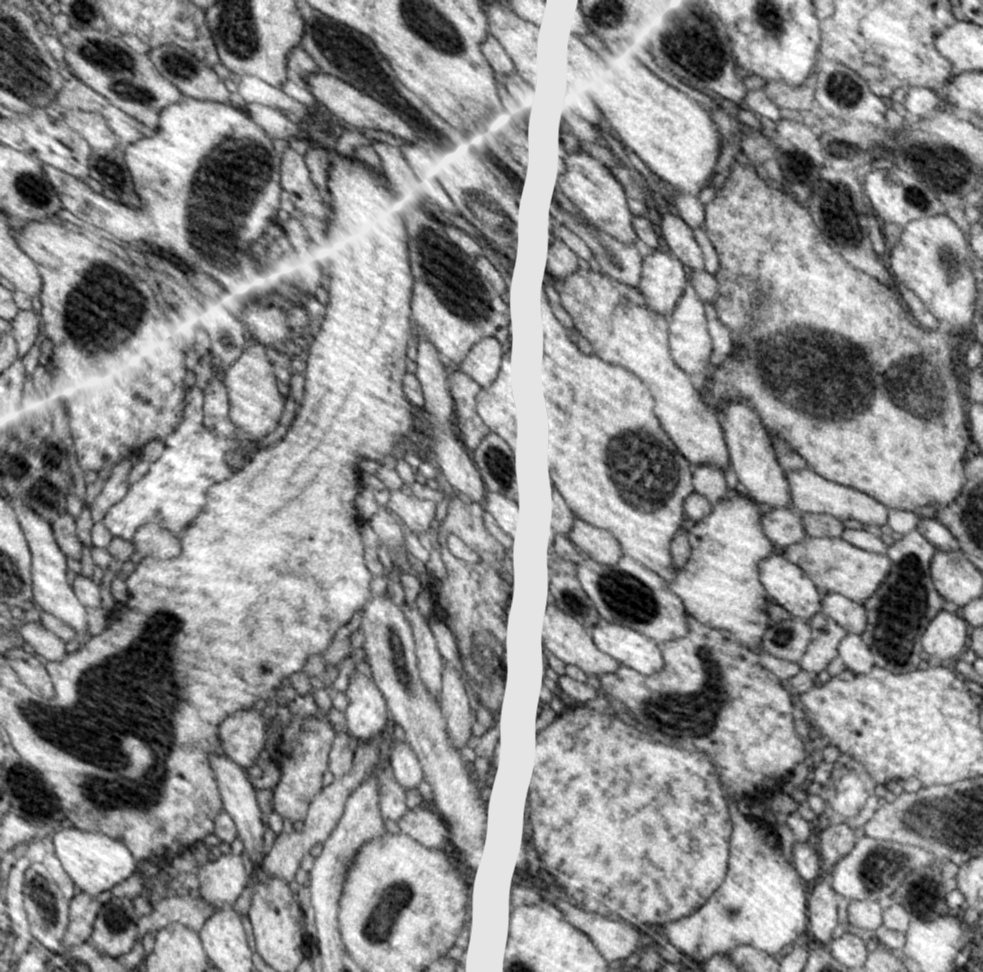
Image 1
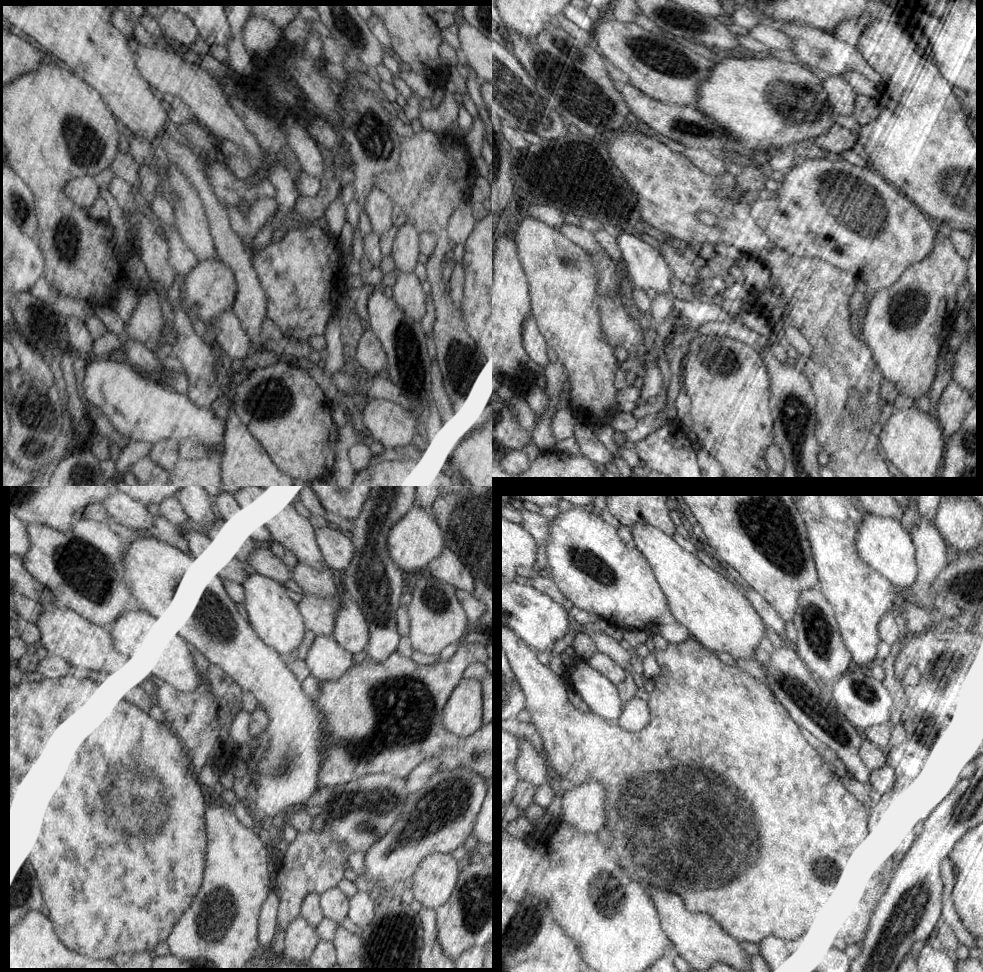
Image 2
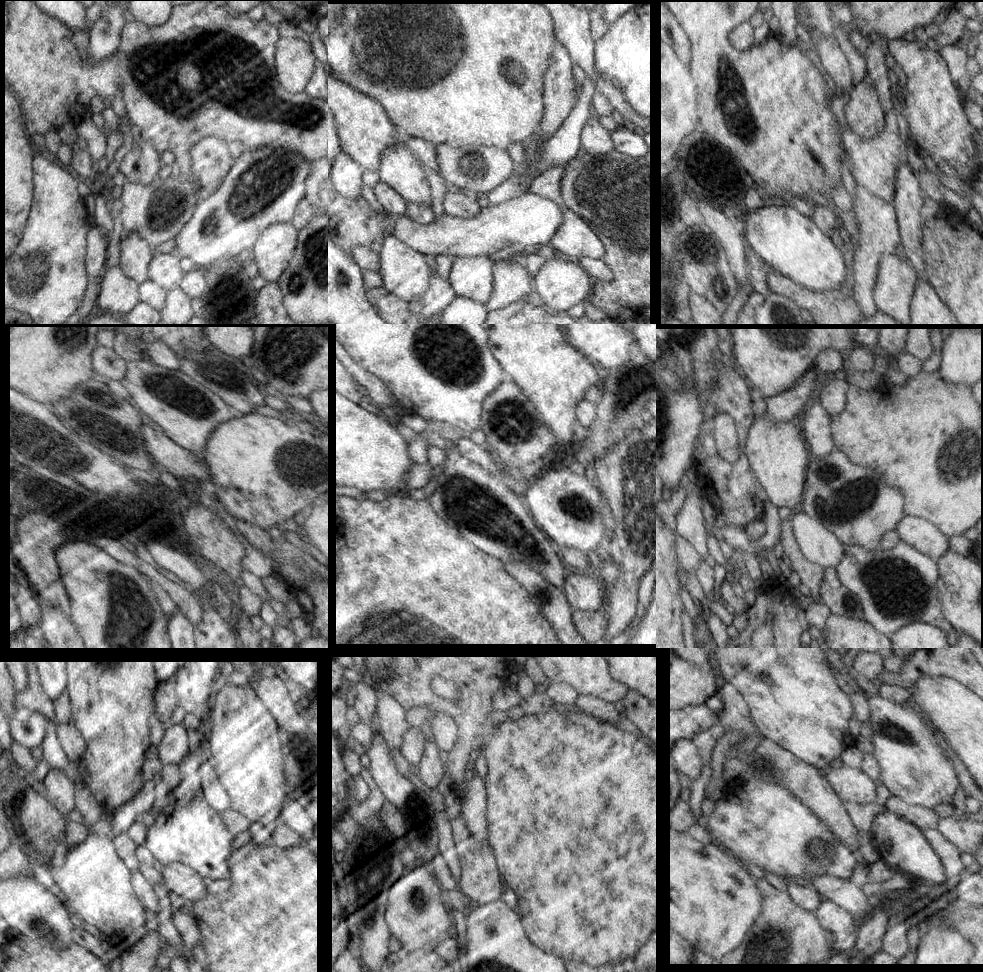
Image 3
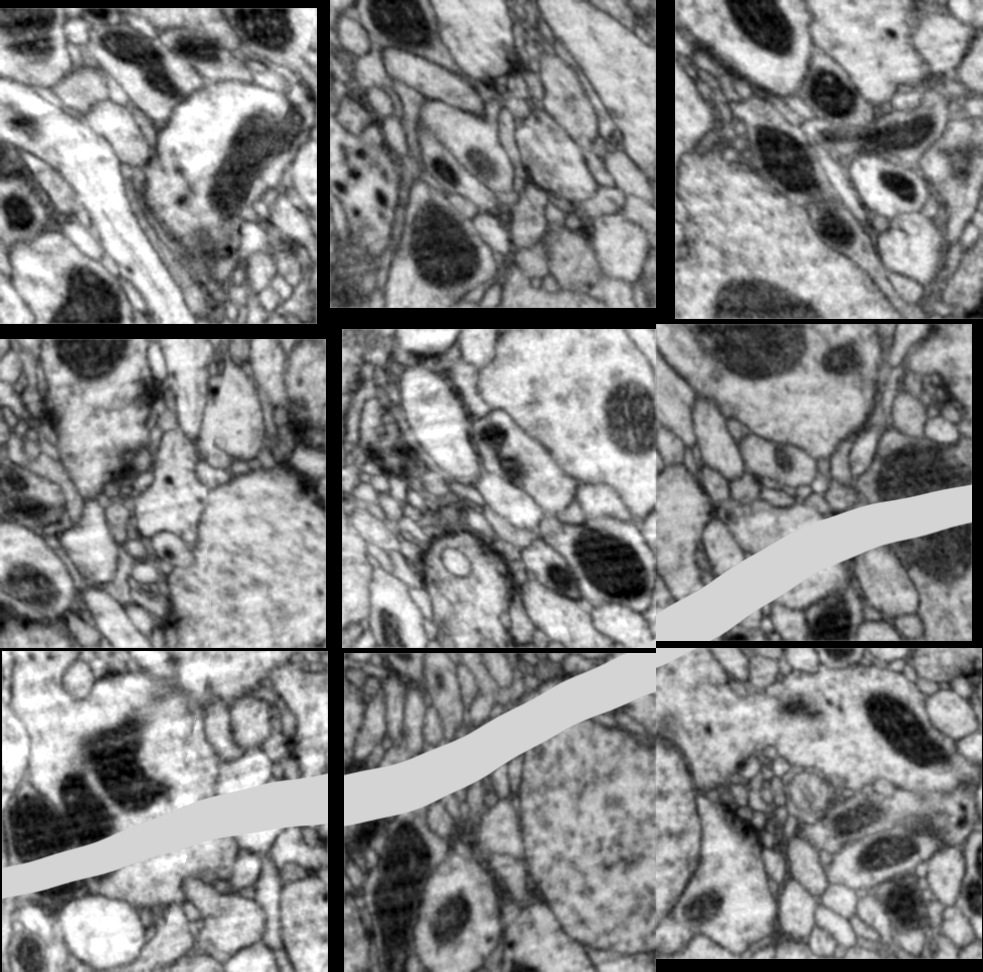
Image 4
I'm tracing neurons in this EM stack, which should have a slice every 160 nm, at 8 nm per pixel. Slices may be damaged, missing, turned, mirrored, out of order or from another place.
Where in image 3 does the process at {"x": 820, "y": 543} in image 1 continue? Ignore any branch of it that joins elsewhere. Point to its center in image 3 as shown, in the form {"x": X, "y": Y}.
{"x": 527, "y": 220}

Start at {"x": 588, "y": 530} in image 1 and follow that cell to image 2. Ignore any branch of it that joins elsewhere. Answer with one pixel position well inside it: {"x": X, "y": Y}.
{"x": 130, "y": 514}

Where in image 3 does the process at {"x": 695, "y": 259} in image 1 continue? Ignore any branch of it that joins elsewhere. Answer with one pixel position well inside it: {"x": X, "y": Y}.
{"x": 965, "y": 835}

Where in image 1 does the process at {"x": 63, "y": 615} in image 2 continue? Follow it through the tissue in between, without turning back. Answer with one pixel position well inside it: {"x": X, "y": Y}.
{"x": 565, "y": 638}

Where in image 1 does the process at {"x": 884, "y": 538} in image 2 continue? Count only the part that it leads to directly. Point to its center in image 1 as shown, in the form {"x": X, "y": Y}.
{"x": 967, "y": 47}

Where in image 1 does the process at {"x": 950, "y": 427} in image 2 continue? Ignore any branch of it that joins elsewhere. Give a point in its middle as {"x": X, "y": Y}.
{"x": 463, "y": 388}

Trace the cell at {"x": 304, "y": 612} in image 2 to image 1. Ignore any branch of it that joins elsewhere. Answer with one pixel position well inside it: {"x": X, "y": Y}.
{"x": 787, "y": 639}

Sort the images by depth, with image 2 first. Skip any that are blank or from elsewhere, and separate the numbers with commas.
2, 3, 4, 1

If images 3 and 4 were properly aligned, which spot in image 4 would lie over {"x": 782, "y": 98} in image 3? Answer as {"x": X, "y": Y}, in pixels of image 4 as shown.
{"x": 124, "y": 750}

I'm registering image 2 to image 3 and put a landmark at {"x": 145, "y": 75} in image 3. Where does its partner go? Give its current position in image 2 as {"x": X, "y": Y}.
{"x": 321, "y": 724}

